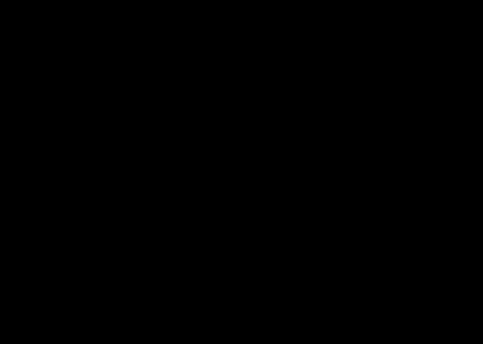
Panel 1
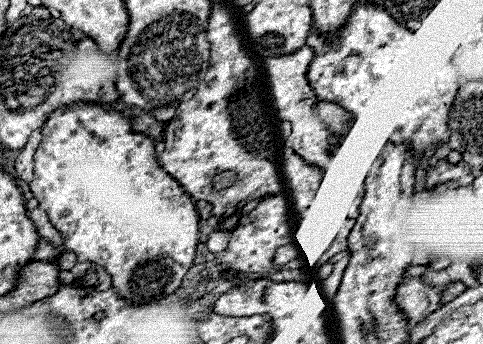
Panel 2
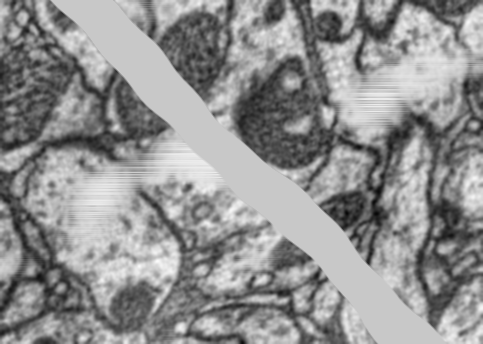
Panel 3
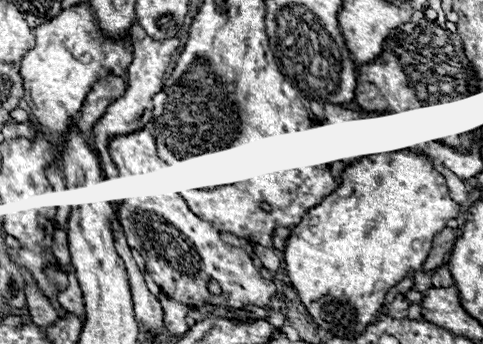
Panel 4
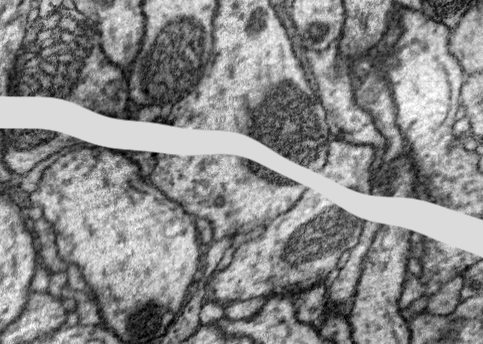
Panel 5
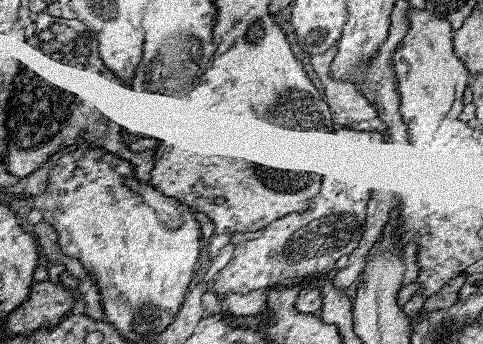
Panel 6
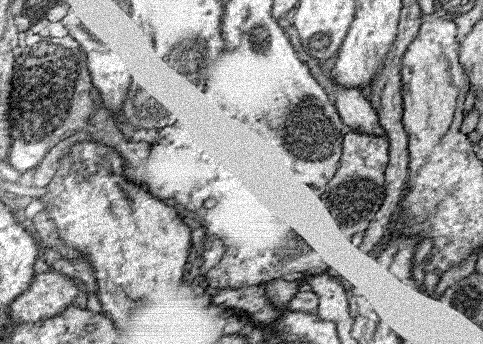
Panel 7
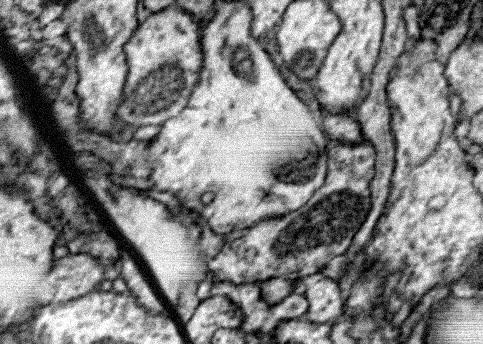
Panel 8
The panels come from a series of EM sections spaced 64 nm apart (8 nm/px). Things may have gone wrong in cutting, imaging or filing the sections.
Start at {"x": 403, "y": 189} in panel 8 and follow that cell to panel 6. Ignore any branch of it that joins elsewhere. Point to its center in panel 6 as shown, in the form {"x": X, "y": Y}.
{"x": 435, "y": 214}

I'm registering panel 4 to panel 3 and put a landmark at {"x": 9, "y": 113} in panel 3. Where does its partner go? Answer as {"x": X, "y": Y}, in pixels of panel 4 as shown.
{"x": 453, "y": 86}

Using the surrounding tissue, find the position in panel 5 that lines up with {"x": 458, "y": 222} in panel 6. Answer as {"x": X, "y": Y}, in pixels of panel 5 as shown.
{"x": 468, "y": 185}

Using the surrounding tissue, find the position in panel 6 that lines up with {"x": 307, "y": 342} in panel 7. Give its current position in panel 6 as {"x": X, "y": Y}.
{"x": 310, "y": 343}

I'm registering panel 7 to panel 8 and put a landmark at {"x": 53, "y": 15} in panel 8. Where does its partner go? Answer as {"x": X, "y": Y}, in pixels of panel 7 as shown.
{"x": 61, "y": 14}

